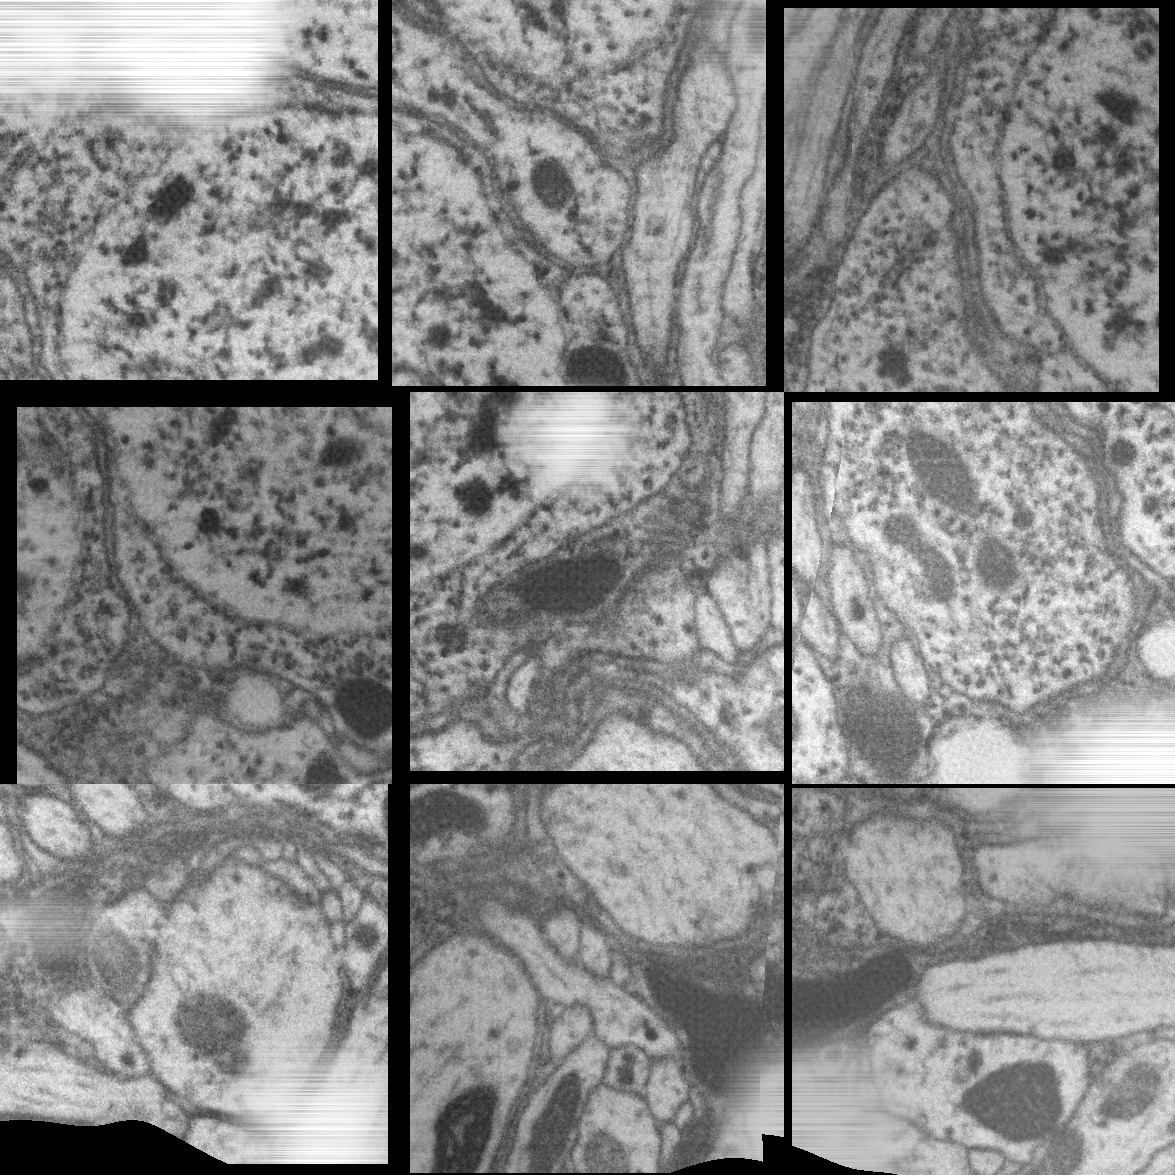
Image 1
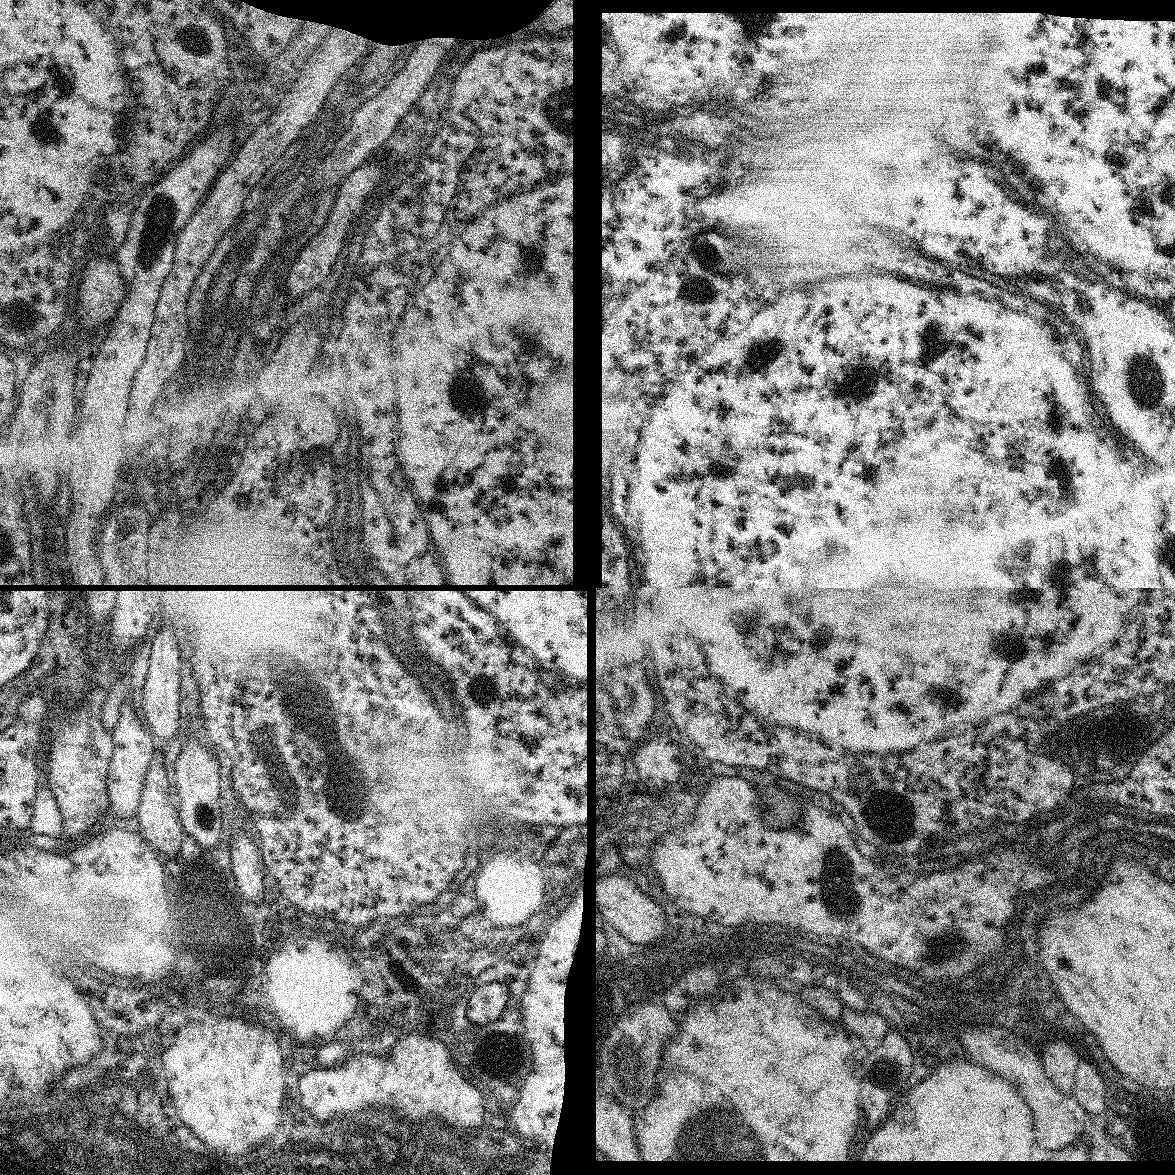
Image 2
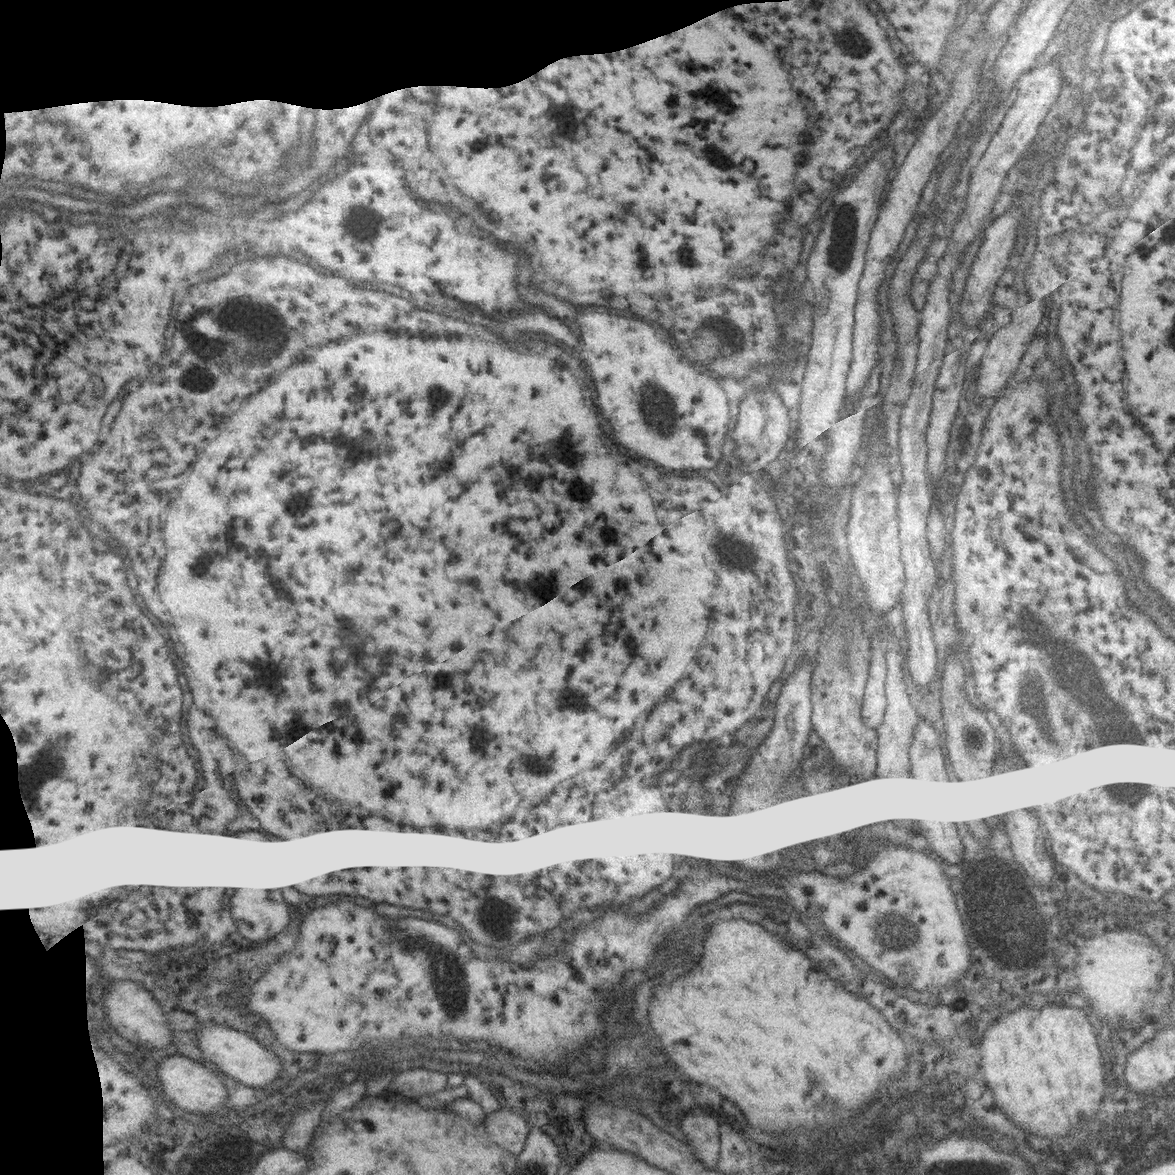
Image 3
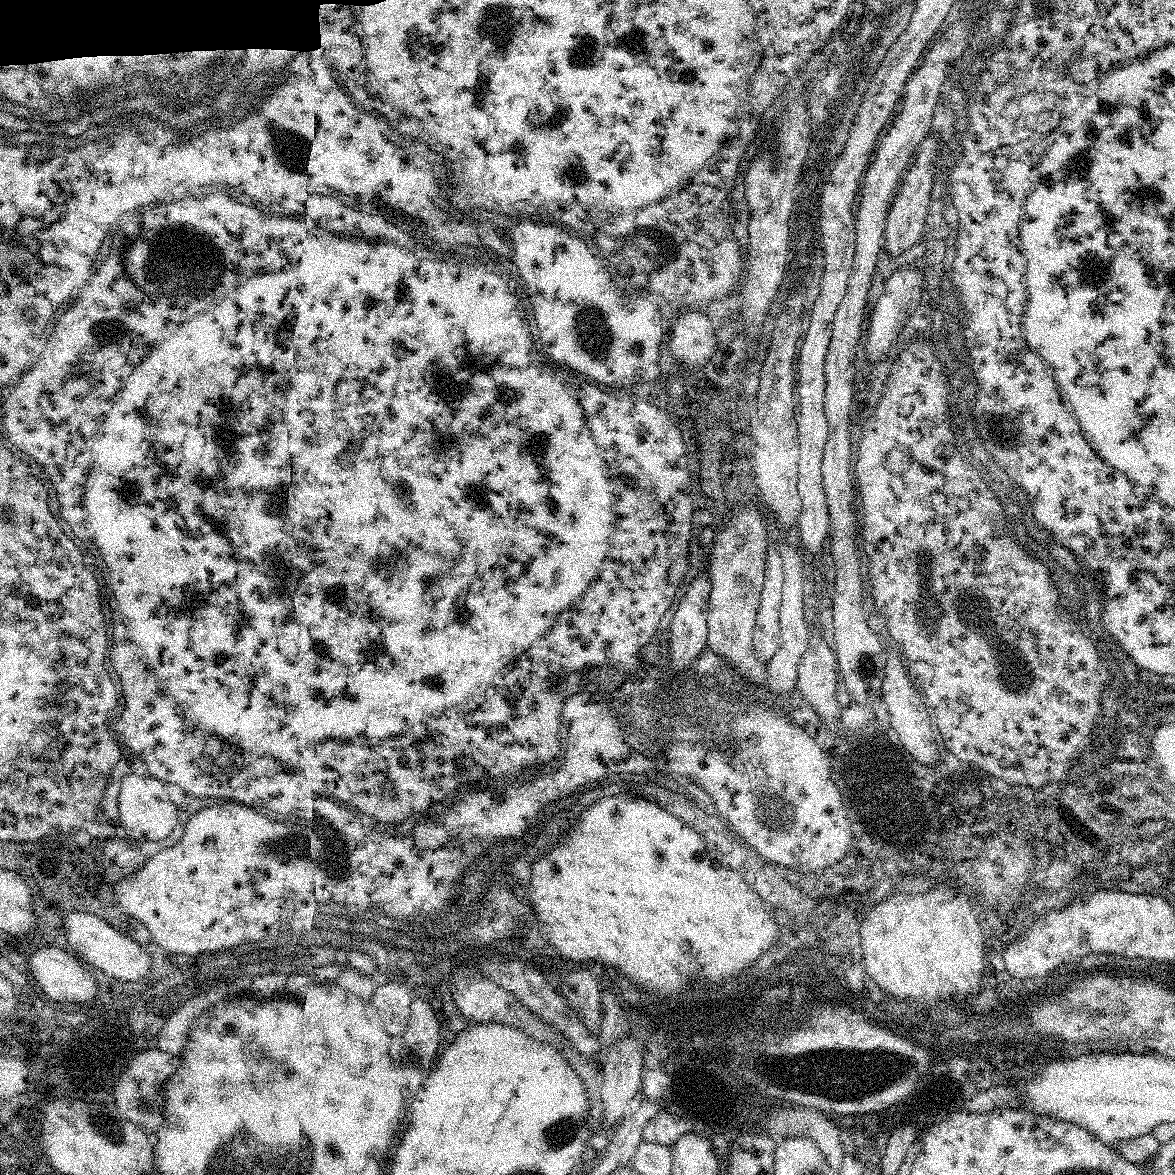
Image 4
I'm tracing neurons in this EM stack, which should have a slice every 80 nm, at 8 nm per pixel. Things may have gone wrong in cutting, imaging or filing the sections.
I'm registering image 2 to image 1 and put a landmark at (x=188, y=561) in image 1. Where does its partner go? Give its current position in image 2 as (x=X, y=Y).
(x=725, y=656)

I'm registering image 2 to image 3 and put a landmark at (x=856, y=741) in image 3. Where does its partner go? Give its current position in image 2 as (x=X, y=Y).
(x=86, y=750)

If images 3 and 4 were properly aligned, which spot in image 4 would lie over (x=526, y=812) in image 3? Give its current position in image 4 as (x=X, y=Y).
(x=418, y=726)

